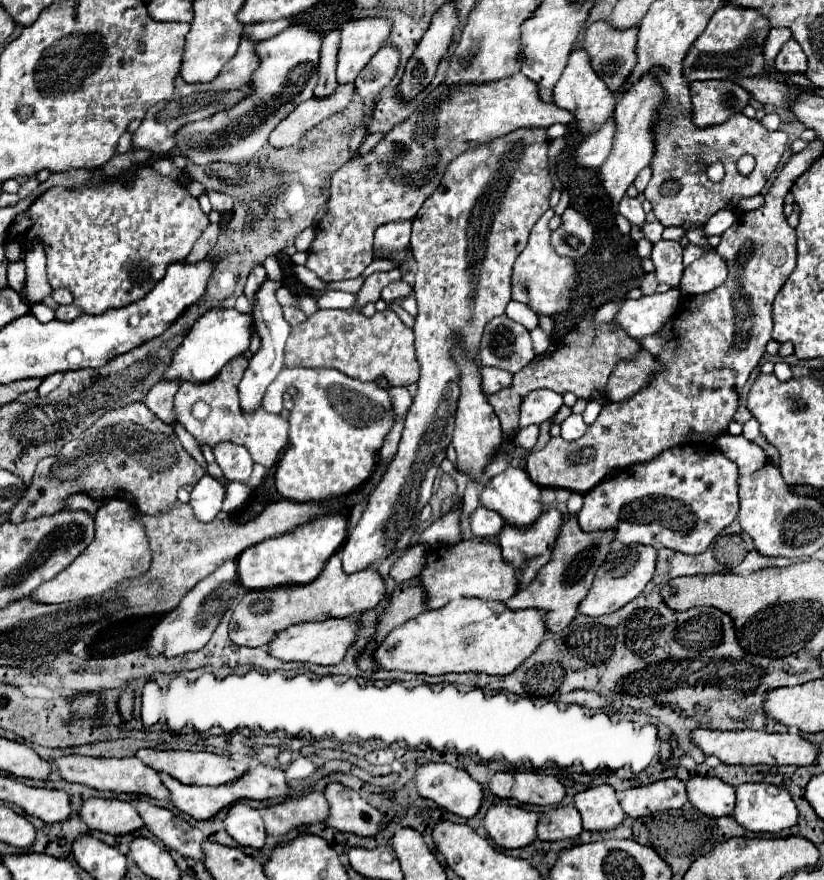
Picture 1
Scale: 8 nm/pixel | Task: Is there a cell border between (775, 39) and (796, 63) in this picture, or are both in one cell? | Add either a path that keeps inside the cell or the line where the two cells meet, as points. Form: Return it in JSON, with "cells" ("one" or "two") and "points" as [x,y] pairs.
{"cells":"two","points":[[778,71],[777,67],[775,66],[777,54],[779,54],[781,48],[790,39],[792,39]]}

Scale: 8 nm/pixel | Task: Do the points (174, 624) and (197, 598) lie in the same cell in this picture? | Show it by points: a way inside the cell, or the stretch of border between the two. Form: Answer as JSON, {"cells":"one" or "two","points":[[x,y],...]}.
{"cells":"one","points":[[175,624]]}

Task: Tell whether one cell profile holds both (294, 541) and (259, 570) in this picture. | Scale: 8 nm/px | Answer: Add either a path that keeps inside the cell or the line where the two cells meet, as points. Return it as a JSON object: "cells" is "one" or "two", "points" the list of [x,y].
{"cells":"one","points":[[275,552]]}

